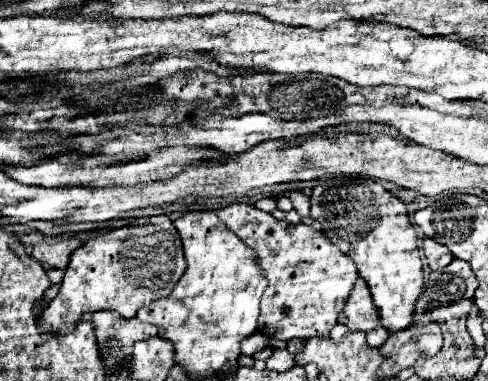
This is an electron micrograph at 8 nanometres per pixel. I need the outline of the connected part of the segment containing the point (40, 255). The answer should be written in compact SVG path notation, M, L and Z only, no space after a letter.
M77 236L49 238L49 240L35 244L33 250L31 250L31 256L47 268L65 268L71 250L75 250L79 244L81 242L79 242Z

